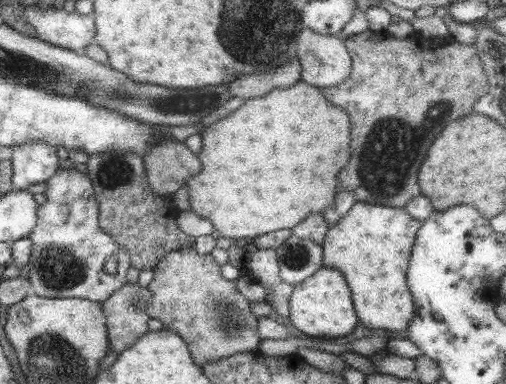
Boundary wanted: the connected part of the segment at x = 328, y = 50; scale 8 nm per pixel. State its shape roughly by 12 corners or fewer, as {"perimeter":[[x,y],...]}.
{"perimeter":[[300,27],[301,81],[319,89],[350,74],[344,39]]}

